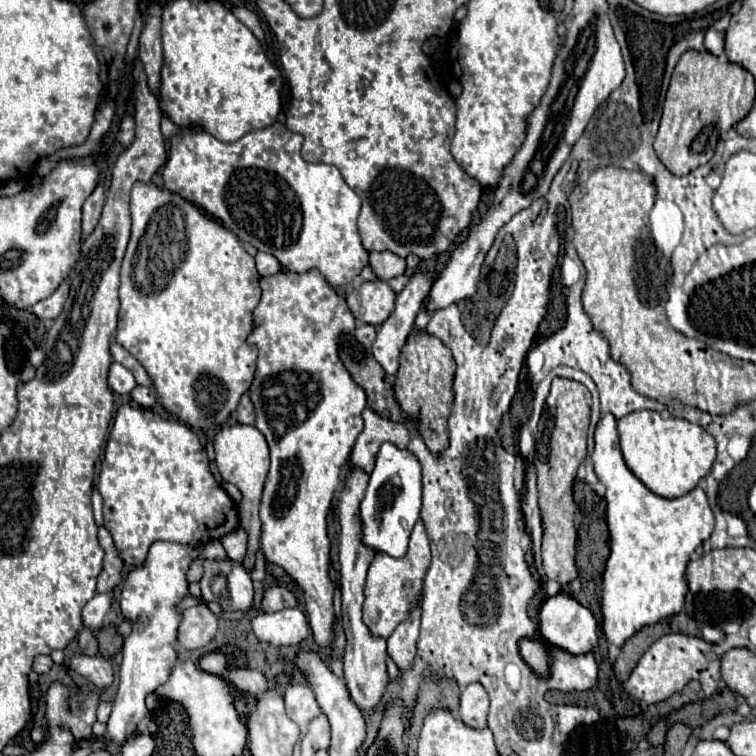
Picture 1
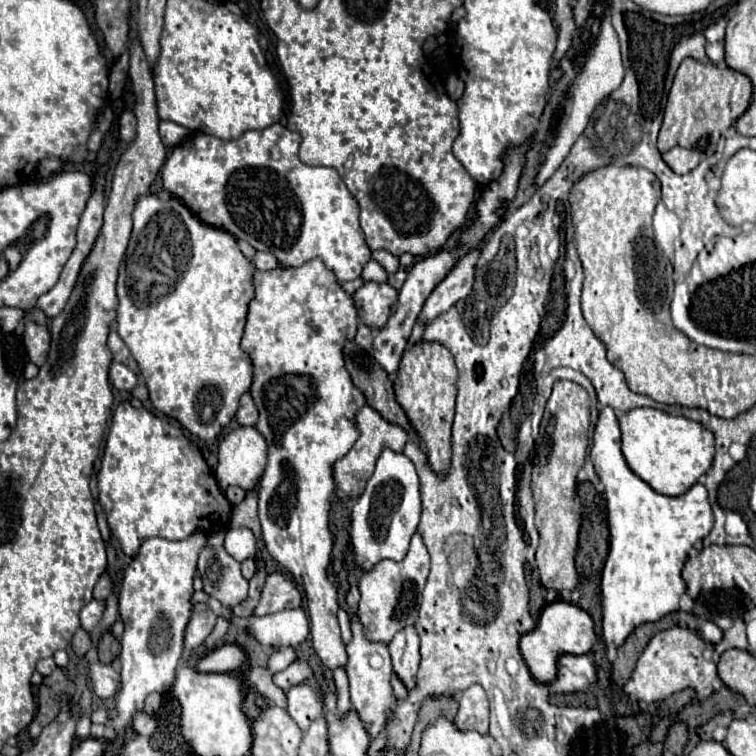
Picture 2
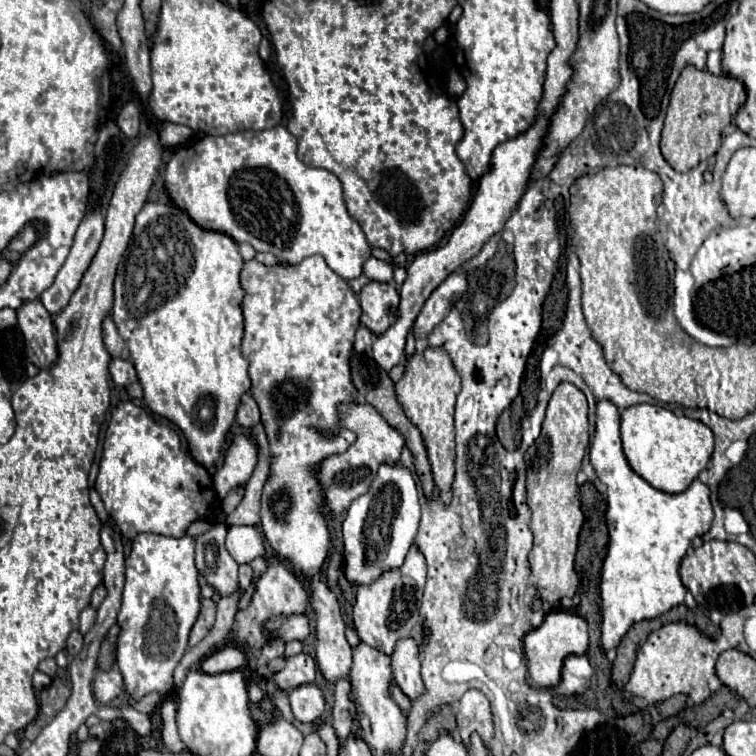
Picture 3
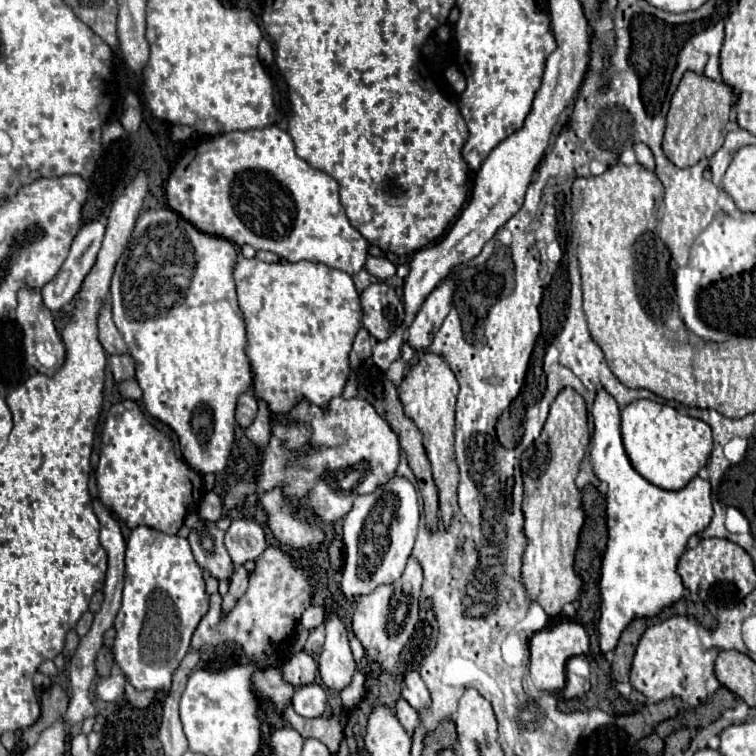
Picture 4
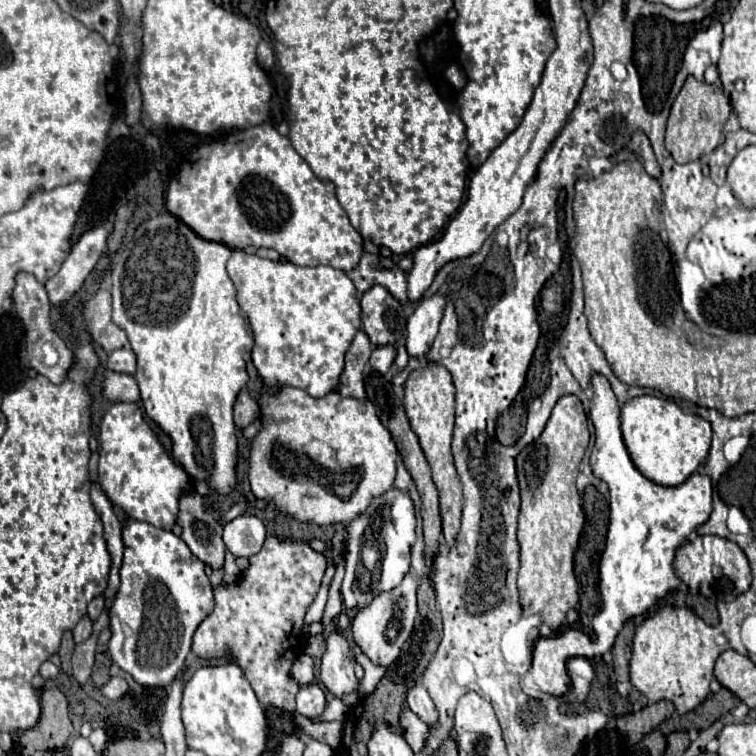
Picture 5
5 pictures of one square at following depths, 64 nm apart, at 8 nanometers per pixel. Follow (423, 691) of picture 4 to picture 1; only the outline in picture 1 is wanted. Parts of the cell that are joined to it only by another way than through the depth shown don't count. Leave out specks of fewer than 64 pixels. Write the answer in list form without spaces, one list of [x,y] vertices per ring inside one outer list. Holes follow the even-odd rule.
[[[422,594],[418,596],[418,604],[412,608],[408,620],[400,622],[392,632],[392,636],[388,638],[388,654],[394,658],[398,668],[412,666],[416,654],[416,640],[418,640],[418,626],[420,626],[420,600]]]

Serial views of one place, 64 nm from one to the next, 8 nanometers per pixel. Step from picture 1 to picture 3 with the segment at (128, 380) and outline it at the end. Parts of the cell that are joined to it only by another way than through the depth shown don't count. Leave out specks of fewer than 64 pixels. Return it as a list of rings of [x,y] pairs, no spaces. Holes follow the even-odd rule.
[[[114,358],[110,362],[110,376],[112,376],[114,384],[118,384],[118,386],[130,386],[138,380],[134,364],[126,362],[126,360],[120,360],[120,358]]]

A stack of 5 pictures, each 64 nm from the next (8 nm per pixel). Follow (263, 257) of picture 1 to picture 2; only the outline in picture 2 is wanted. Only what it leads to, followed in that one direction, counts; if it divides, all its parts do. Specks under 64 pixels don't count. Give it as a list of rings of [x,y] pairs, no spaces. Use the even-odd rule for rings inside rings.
[[[256,252],[256,256],[254,256],[252,262],[254,262],[256,270],[272,270],[272,268],[278,268],[276,256],[272,256],[268,252]]]

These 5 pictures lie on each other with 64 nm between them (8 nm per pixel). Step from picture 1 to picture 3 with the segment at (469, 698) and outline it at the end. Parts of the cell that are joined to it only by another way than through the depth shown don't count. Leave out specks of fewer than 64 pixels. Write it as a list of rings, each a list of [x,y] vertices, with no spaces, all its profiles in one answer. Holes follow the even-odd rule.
[[[468,690],[458,702],[458,736],[466,742],[472,732],[478,732],[486,744],[492,740],[492,714],[488,698],[480,690]]]

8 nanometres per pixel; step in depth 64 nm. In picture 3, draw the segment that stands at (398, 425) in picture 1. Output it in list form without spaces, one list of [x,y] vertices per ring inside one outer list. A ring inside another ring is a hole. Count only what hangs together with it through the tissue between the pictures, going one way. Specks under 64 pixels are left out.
[[[342,404],[340,406],[340,422],[344,428],[356,432],[356,442],[338,456],[330,456],[320,466],[320,482],[326,486],[326,504],[330,513],[337,516],[344,512],[356,496],[368,492],[370,482],[374,480],[378,466],[384,462],[396,462],[404,448],[404,436],[392,428],[370,404]]]

